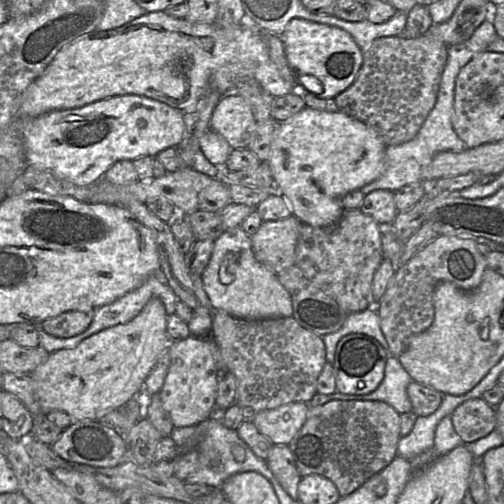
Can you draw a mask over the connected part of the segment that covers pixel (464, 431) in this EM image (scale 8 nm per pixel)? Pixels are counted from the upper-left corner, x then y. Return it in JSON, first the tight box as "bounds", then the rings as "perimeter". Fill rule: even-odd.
{"bounds":[450,398,496,444],"perimeter":[[[482,398],[463,402],[450,417],[456,433],[464,444],[484,438],[496,429],[495,407]]]}

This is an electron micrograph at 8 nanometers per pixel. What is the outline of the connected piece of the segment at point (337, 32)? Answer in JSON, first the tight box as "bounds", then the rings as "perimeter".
{"bounds":[282,18,362,99],"perimeter":[[[293,18],[287,24],[282,34],[282,40],[285,55],[295,79],[295,91],[301,92],[302,95],[309,92],[316,95],[317,98],[334,99],[352,85],[361,68],[362,51],[348,32],[336,26]]]}

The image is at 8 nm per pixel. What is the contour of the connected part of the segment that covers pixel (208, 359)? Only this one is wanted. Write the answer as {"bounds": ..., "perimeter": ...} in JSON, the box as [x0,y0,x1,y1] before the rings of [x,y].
{"bounds":[158,336,216,428],"perimeter":[[[189,336],[171,341],[167,352],[170,365],[164,385],[158,393],[162,406],[175,428],[196,426],[210,418],[216,409],[216,362],[212,348],[208,340]]]}

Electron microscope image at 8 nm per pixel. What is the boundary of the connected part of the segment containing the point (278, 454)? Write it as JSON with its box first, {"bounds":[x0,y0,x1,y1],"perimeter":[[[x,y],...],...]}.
{"bounds":[265,446,302,500],"perimeter":[[[273,446],[265,461],[282,488],[291,498],[298,500],[298,487],[302,476],[297,470],[289,446]]]}

